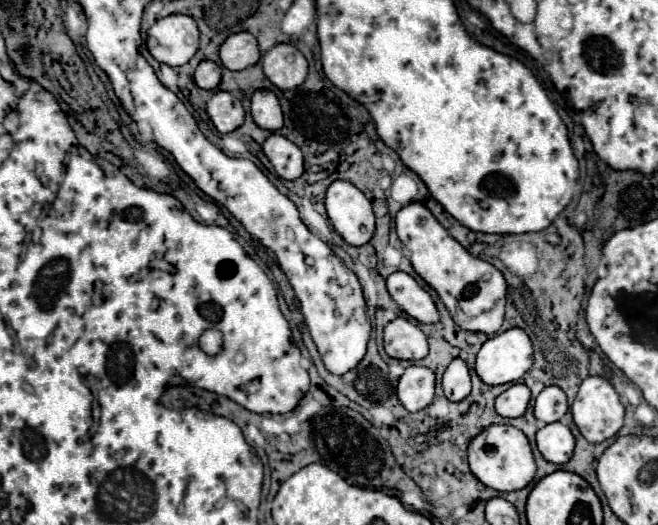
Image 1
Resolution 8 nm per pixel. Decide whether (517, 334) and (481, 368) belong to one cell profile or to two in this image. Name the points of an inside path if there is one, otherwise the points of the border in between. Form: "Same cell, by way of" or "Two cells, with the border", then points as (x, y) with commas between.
Same cell, by way of (506, 356)

